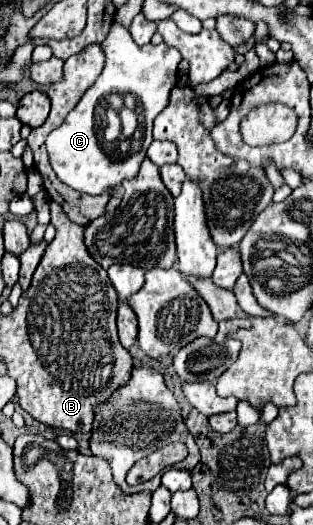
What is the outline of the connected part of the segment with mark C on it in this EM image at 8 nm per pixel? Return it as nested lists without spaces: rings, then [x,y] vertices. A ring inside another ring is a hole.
[[[114,22],[110,26],[110,32],[106,40],[100,44],[106,62],[102,68],[102,74],[98,80],[86,90],[78,106],[72,110],[72,114],[66,116],[66,120],[48,134],[46,138],[46,150],[50,156],[50,164],[56,172],[56,176],[70,188],[82,190],[84,194],[98,196],[108,188],[116,188],[126,178],[134,178],[138,174],[138,168],[142,160],[146,158],[146,150],[152,144],[152,124],[154,118],[168,106],[170,90],[176,86],[178,78],[178,64],[182,60],[180,52],[176,48],[166,46],[164,42],[154,46],[138,46],[130,32]],[[110,94],[134,94],[138,104],[144,112],[144,126],[134,132],[134,136],[126,142],[130,142],[130,148],[108,148],[104,146],[104,128],[108,126],[106,110],[108,110],[108,96]]]

